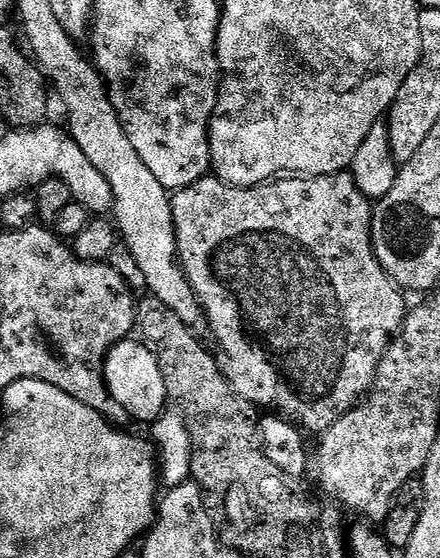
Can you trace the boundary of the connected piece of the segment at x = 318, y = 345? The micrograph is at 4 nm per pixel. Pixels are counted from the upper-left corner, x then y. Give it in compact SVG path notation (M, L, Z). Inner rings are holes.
M349 171L318 177L285 175L280 179L251 187L228 185L216 175L206 175L195 183L176 190L171 200L177 240L177 259L181 262L181 270L199 299L204 320L207 325L209 321L209 329L213 332L218 347L225 352L225 357L229 360L227 376L237 394L255 406L270 405L273 408L270 410L300 423L306 430L330 429L368 394L379 363L389 350L389 345L397 336L397 332L401 330L401 324L404 323L407 312L406 294L400 285L390 279L387 271L383 271L373 250L374 202L370 201L367 195L363 195L363 191L359 191L353 174Z

